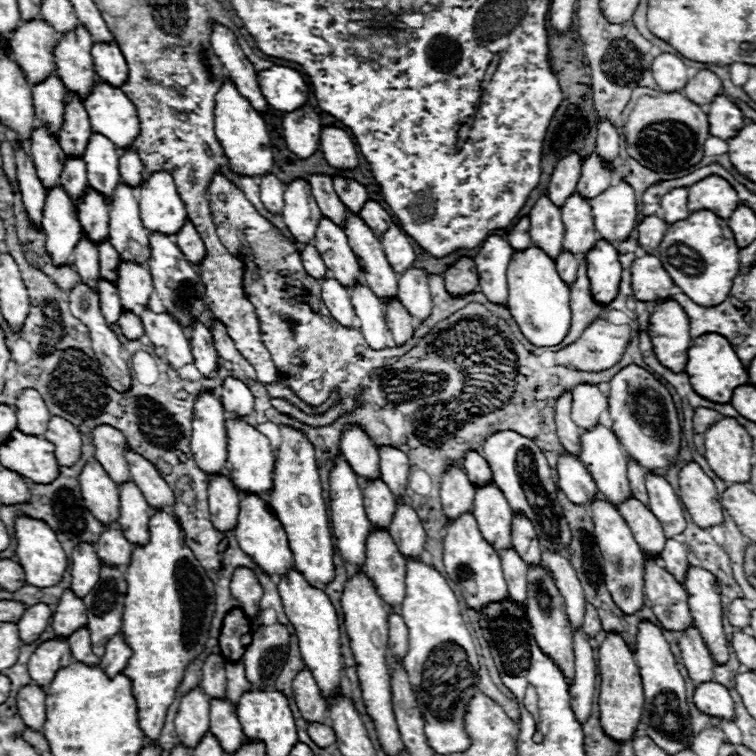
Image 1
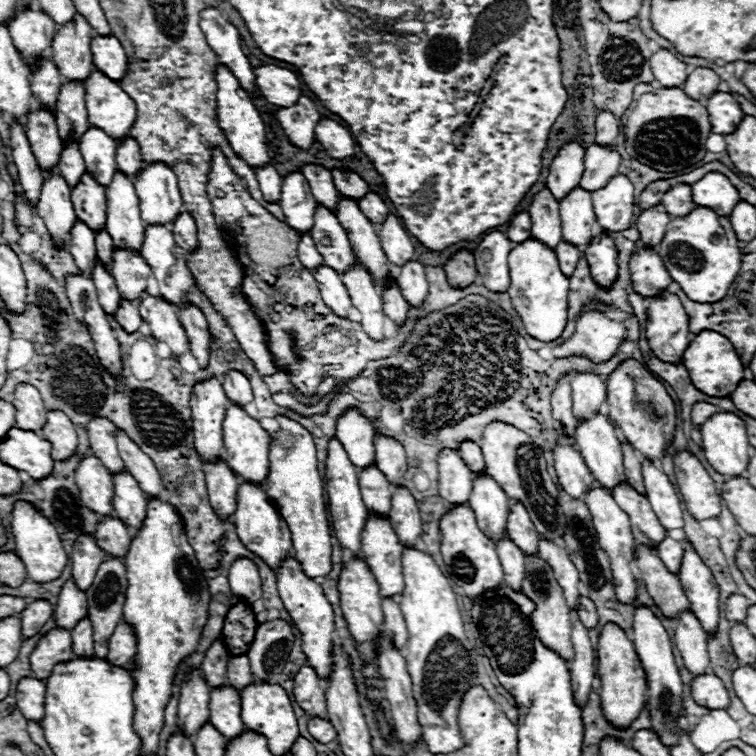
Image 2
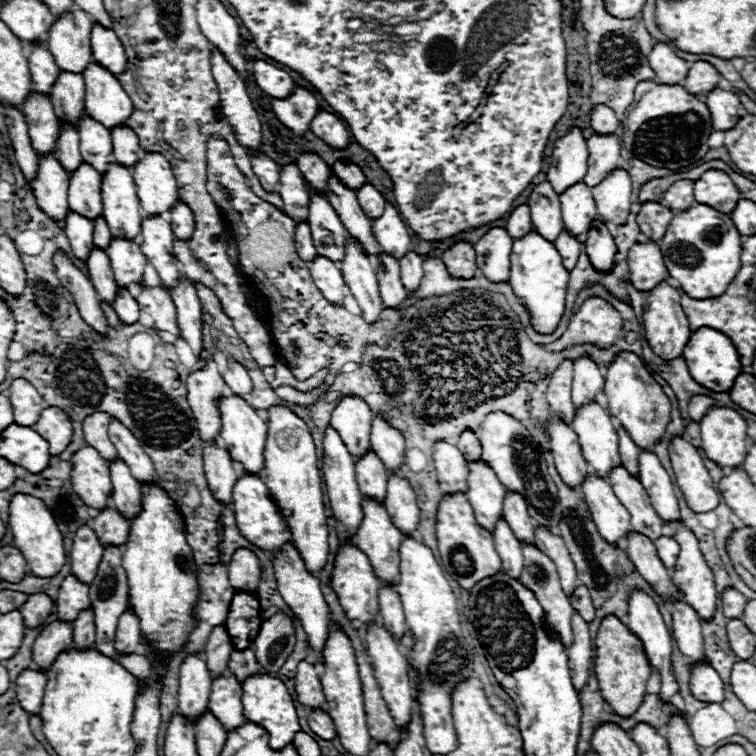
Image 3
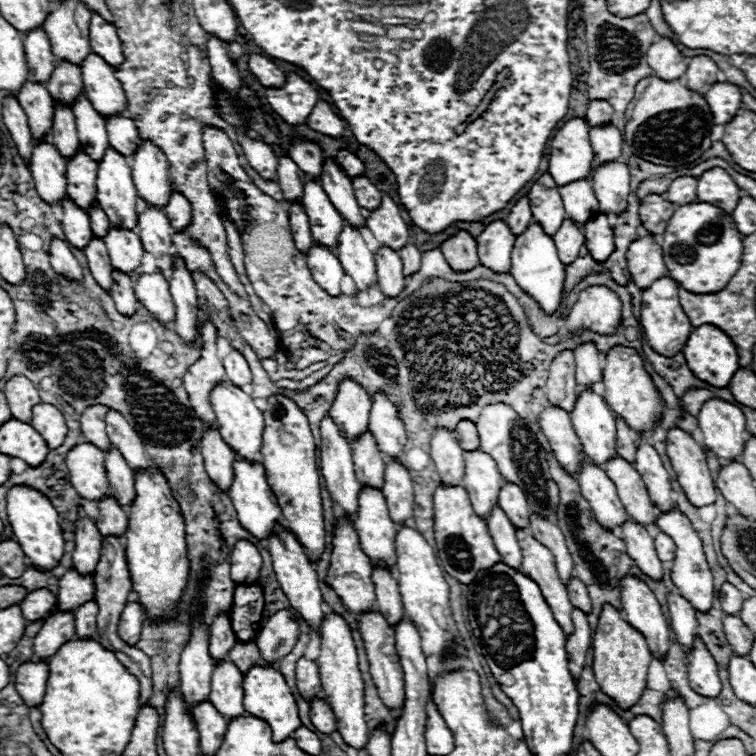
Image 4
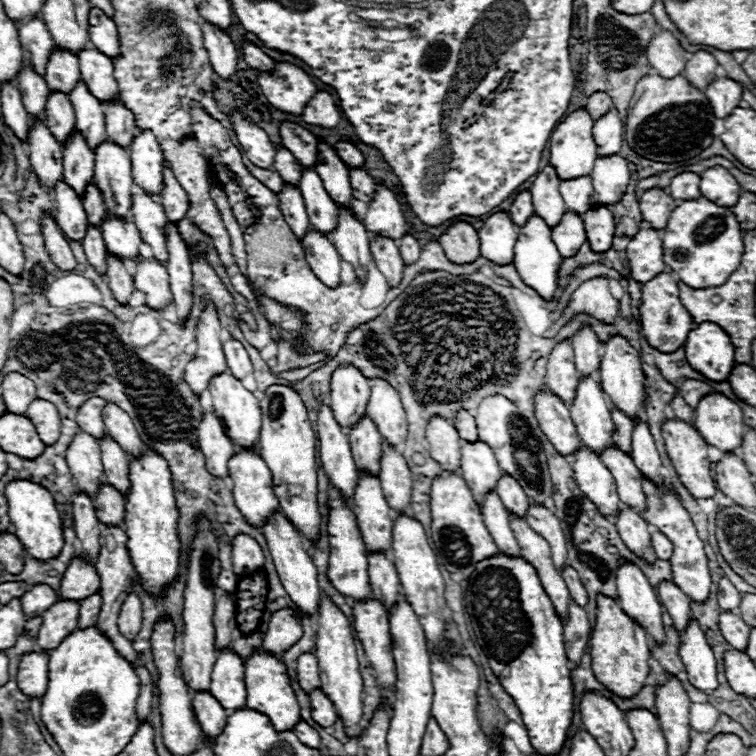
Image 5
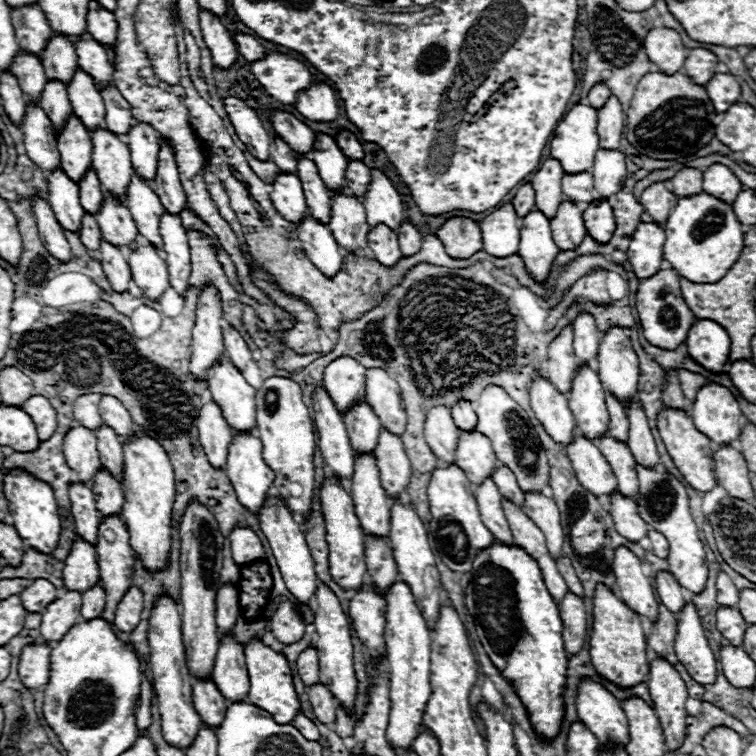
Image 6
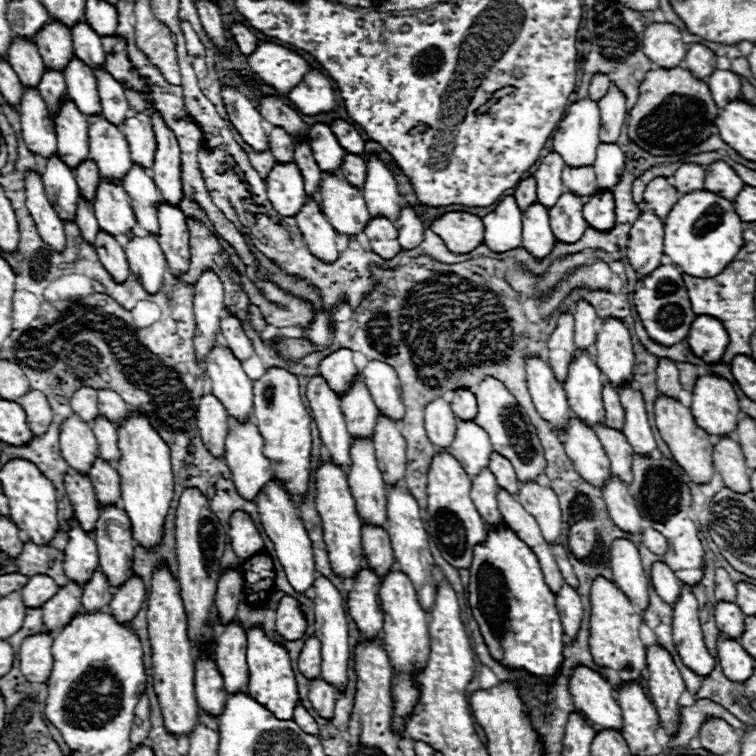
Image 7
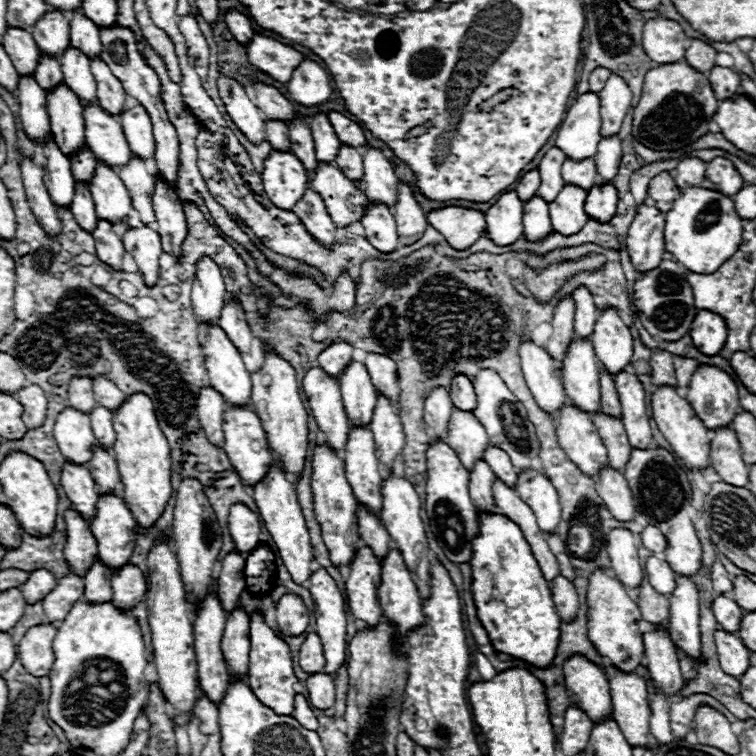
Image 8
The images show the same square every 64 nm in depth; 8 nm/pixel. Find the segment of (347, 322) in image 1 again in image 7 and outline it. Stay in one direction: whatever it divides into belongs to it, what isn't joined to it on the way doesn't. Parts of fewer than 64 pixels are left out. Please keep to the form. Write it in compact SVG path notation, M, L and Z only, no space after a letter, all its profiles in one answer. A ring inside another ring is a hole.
M306 196L304 208L296 214L300 232L314 256L322 260L336 260L338 248L336 248L336 230L332 224L328 224L326 214L320 208L320 202L314 196Z

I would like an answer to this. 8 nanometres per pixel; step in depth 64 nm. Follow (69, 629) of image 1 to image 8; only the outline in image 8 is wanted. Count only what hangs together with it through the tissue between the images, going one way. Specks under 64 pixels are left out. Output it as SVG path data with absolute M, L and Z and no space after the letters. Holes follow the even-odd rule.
M72 508L66 510L64 522L66 522L64 556L68 560L70 572L84 576L92 564L92 558L98 554L96 538L92 536L88 522L76 510L72 510Z

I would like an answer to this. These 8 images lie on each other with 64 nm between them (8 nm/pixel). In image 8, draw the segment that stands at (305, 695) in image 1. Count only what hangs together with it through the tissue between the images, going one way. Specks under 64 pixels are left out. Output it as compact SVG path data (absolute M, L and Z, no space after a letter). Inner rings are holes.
M310 632L306 636L306 640L302 642L302 650L300 650L300 666L302 670L314 674L320 672L326 664L324 658L324 644L320 640L320 636L316 632Z

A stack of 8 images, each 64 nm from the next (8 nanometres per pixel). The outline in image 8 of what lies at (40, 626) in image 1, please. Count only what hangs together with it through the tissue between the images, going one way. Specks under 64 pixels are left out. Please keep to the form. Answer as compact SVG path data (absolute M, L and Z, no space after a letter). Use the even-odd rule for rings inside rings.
M40 568L36 572L30 572L30 578L26 580L26 584L20 586L26 602L38 602L42 600L52 588L56 586L56 578L52 576L52 572L48 572L46 568Z

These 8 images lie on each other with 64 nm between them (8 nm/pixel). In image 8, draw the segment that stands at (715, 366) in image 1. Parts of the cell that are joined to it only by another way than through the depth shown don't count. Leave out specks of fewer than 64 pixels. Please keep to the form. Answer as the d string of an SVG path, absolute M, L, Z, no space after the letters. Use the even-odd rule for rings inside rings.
M698 312L690 328L690 338L700 352L710 356L718 354L726 340L724 320L720 320L714 312Z

